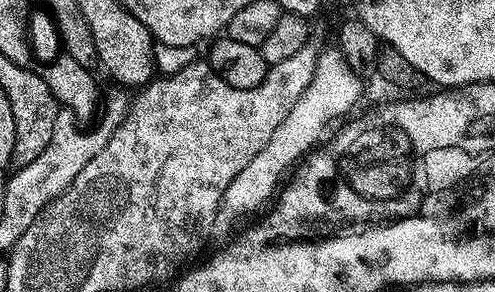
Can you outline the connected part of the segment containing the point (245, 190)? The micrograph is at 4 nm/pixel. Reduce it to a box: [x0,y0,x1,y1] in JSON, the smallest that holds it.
[215,47,362,234]

